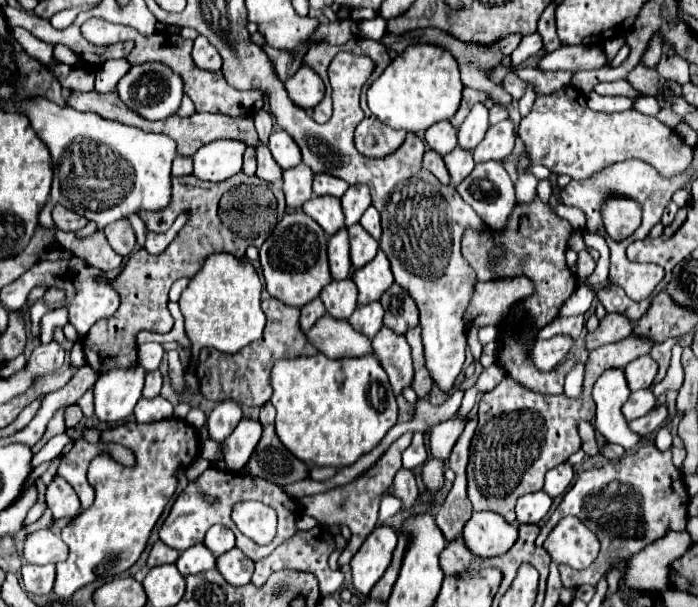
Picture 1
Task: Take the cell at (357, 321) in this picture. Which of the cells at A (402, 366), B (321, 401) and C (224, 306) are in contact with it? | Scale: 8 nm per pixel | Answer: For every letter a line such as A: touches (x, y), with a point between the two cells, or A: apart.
A: touches (376, 333)
B: apart
C: apart

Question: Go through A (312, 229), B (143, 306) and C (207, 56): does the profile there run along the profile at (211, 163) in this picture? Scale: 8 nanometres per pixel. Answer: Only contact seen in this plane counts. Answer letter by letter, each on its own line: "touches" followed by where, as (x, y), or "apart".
A: apart
B: touches (215, 182)
C: apart

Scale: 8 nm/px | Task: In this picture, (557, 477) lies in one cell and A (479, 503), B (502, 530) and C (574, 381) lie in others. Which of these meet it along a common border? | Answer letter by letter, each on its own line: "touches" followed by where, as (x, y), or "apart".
A: touches (549, 470)
B: apart
C: apart

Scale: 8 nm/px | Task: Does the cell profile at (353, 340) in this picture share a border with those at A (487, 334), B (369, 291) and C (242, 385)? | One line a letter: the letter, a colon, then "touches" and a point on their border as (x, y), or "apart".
A: apart
B: apart
C: touches (311, 343)

